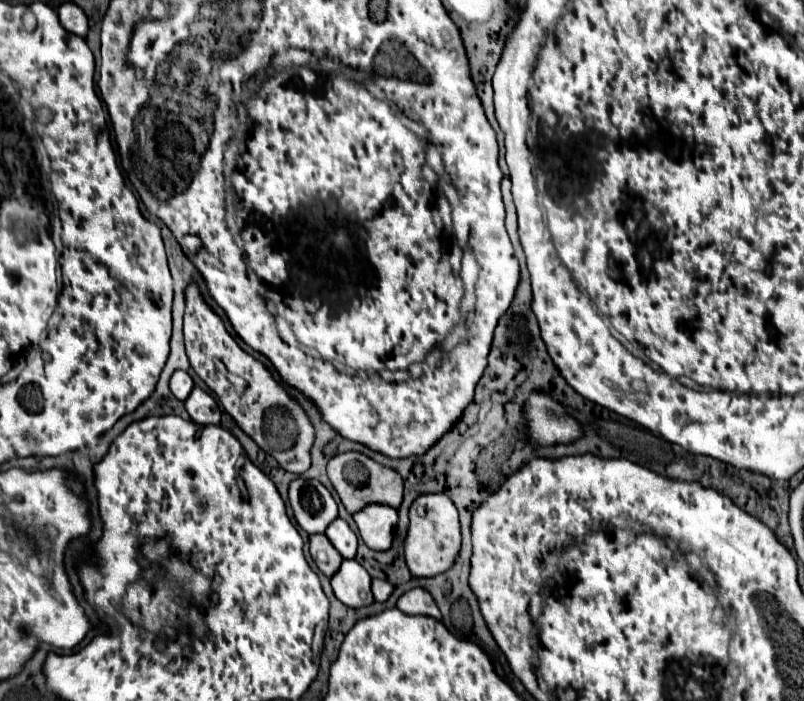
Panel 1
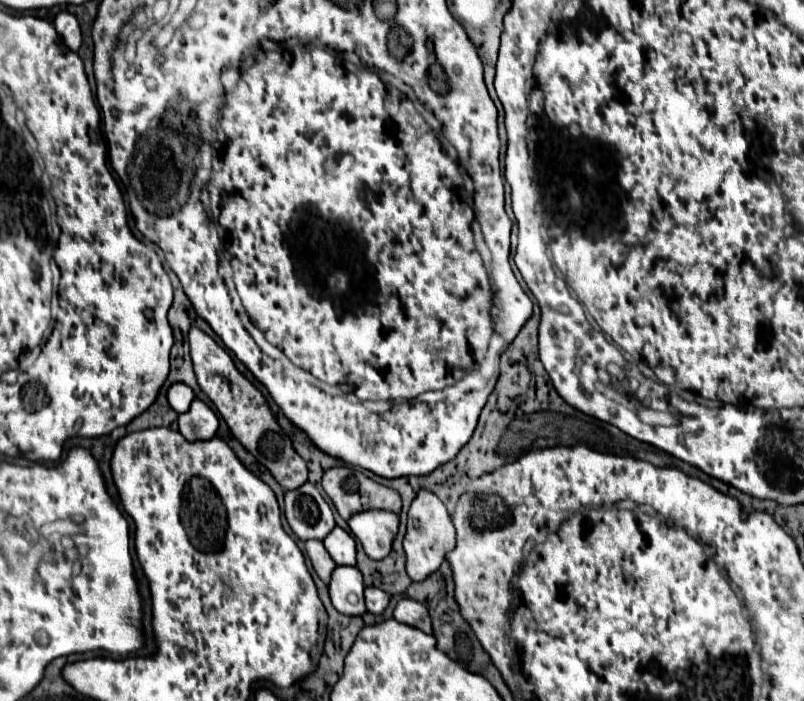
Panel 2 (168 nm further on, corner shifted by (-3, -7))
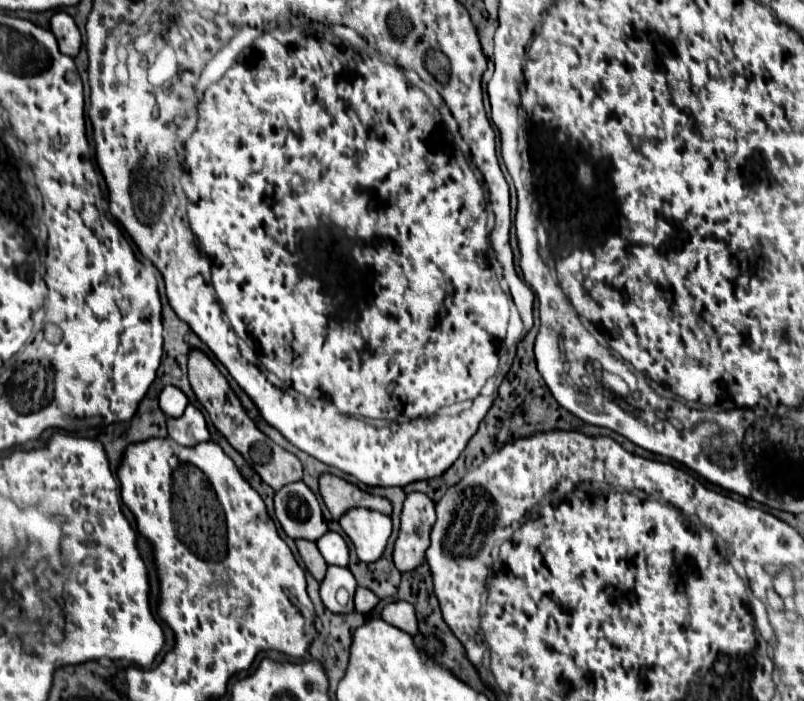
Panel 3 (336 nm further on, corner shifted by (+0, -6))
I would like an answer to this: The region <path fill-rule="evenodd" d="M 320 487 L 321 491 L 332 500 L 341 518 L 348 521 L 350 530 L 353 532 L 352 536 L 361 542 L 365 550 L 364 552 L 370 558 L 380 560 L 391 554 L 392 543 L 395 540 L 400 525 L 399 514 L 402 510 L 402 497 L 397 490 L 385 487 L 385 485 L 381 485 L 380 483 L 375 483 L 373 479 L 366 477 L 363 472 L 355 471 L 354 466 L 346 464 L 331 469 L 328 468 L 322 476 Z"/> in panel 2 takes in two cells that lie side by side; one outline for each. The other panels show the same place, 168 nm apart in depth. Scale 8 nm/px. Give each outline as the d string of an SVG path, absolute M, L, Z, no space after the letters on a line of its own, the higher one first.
M344 464L343 466L328 468L322 476L320 487L321 491L332 500L334 507L345 521L362 511L384 510L399 515L402 510L402 497L397 490L375 483L373 479L366 477L363 472L355 471L354 466Z
M384 510L357 513L348 520L352 536L361 542L364 552L373 560L391 554L392 543L398 533L400 515Z

